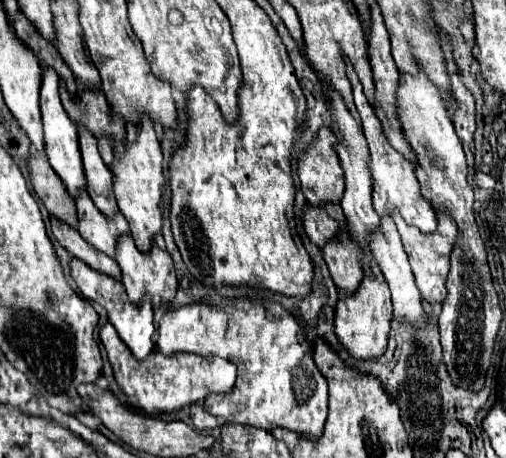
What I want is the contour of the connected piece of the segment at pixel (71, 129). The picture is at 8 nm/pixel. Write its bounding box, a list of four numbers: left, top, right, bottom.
[40,71,86,197]

